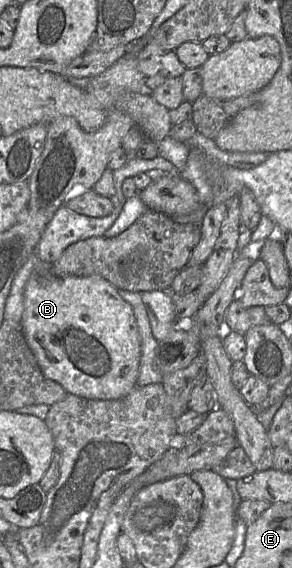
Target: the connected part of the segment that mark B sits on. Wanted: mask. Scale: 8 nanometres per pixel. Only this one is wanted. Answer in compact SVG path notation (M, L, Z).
M38 259L24 289L21 327L43 375L60 384L68 394L92 400L116 400L137 386L141 340L136 318L118 289L101 276L61 278L54 273L52 263Z

